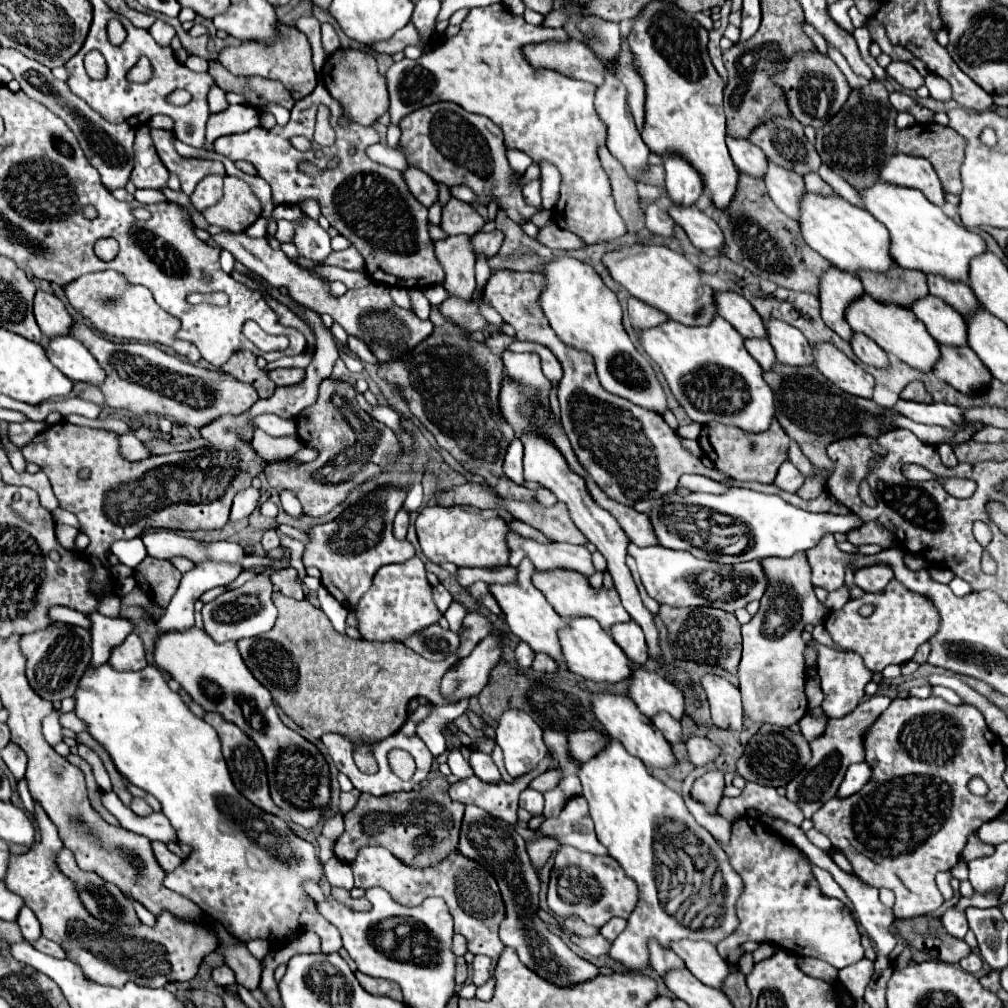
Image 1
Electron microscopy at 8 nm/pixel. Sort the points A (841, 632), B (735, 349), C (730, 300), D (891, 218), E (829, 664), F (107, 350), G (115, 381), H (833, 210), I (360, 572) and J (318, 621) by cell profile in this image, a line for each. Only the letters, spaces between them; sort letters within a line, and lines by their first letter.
A
B
C
D
E
F G
H
I
J

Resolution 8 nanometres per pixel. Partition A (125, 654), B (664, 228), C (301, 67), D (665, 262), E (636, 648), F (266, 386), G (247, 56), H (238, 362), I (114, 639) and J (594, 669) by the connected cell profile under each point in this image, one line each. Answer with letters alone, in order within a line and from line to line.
A
B
C G
D
E
F H
I
J

